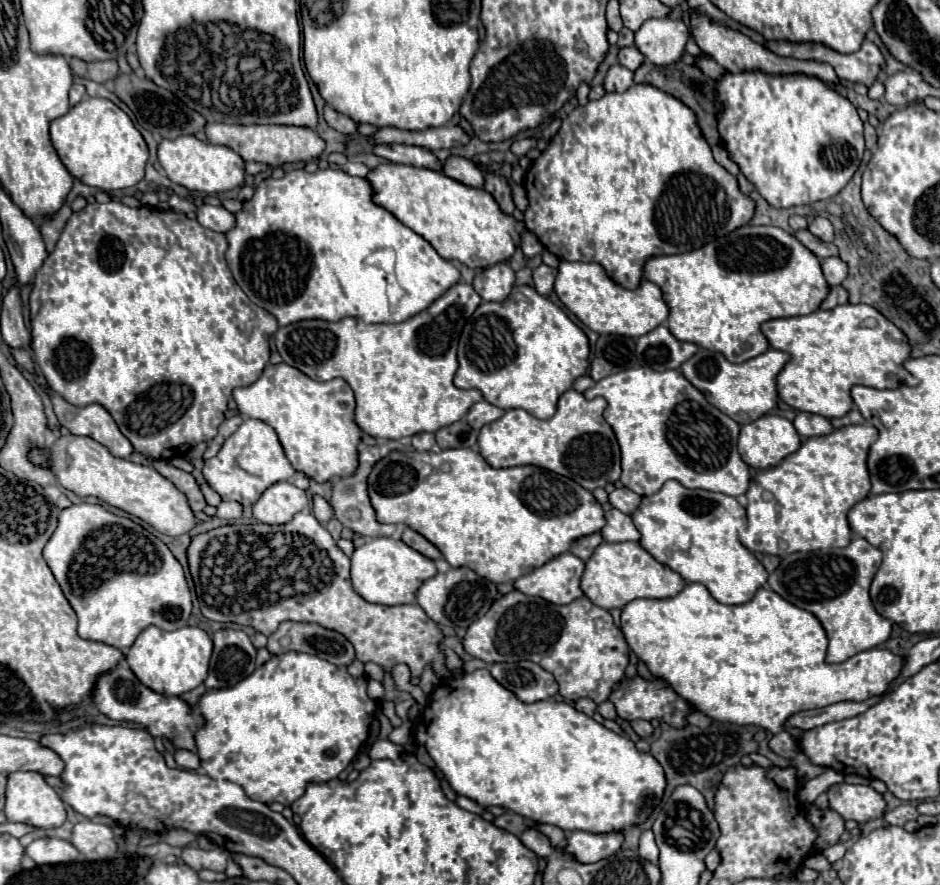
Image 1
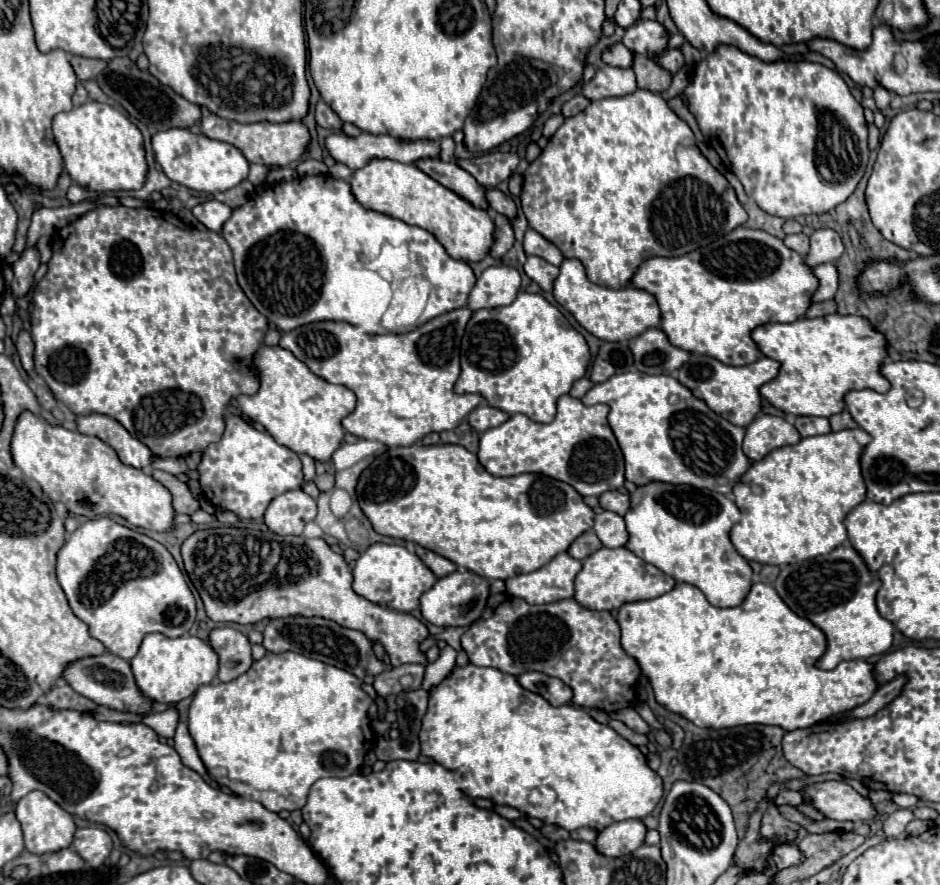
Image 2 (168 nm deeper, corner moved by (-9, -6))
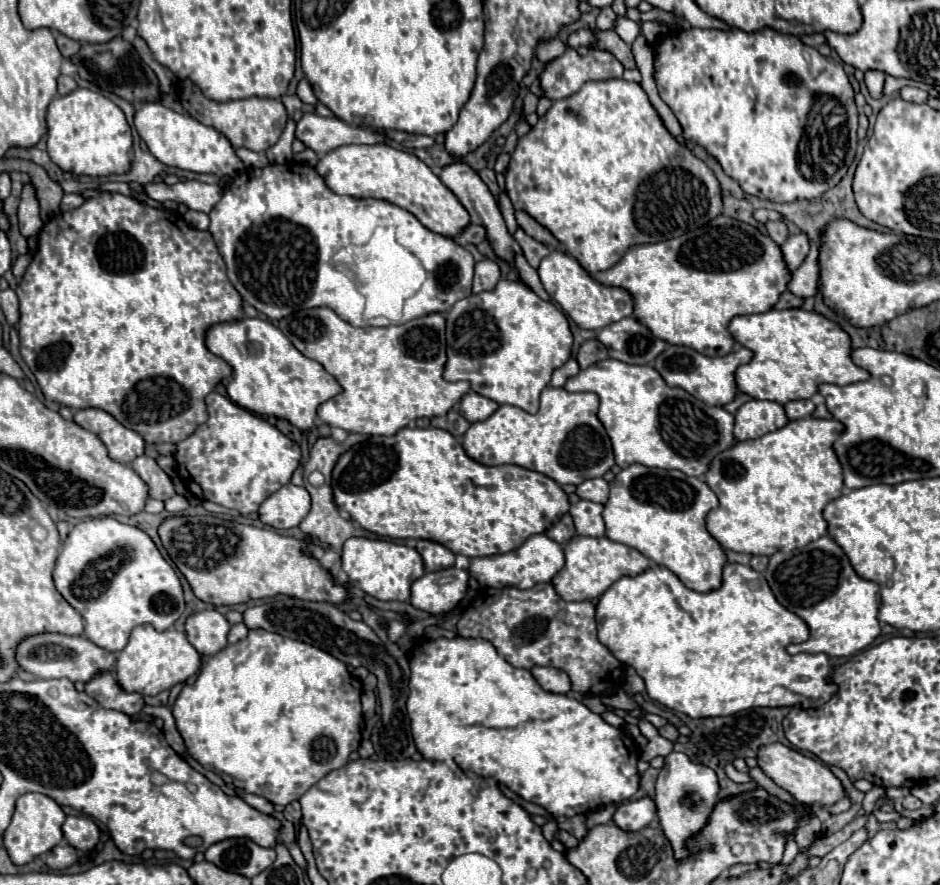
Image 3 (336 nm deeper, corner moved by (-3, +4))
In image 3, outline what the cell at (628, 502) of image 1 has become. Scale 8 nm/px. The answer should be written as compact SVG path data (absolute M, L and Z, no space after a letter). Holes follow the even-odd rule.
M590 478L584 480L582 484L576 486L576 494L582 500L590 500L590 502L600 502L604 504L608 500L608 482L604 478Z

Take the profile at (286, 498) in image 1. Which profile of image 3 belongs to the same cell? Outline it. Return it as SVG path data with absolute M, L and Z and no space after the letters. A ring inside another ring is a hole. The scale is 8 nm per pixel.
M286 484L260 506L258 516L266 526L288 530L298 526L308 510L310 510L310 494L306 492L306 488Z

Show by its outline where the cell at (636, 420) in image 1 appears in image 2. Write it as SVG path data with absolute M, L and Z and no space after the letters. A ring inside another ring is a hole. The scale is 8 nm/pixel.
M644 372L616 374L588 390L582 402L604 402L610 406L608 424L624 454L626 480L636 486L668 482L732 494L736 478L750 466L750 460L742 452L746 430L720 418L704 400L696 398L692 390L680 386L674 376L650 376ZM672 396L678 400L670 402Z

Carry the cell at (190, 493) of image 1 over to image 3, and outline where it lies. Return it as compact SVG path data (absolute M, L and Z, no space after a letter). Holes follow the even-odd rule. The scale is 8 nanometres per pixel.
M138 456L130 466L148 484L148 496L150 498L166 500L166 498L170 498L170 496L176 494L174 492L174 486L172 486L172 480L156 464L154 458L150 458L150 456Z

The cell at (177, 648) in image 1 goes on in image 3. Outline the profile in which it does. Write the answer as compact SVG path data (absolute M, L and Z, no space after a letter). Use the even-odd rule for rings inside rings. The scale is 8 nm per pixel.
M136 626L130 634L130 640L122 652L118 652L114 670L118 684L124 692L138 692L142 696L156 696L162 690L170 690L172 686L186 682L200 668L200 654L188 642L184 632L174 628L158 632L152 626Z

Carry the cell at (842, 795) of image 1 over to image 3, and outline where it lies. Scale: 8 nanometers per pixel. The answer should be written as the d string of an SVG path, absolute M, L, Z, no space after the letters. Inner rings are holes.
M764 744L762 748L758 748L758 766L762 768L762 772L774 780L776 786L788 790L798 802L804 802L804 804L826 804L826 806L832 806L836 800L840 800L844 796L844 788L840 784L840 780L832 774L832 770L810 758L810 756L804 756L800 754L798 750L790 748L790 746L784 746L784 744Z

